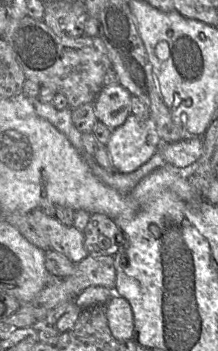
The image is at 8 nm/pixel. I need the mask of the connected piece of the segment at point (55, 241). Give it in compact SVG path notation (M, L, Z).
M38 209L30 213L37 224L37 230L44 235L50 249L63 254L75 264L88 255L83 231L73 225L65 226L55 216L48 216Z

